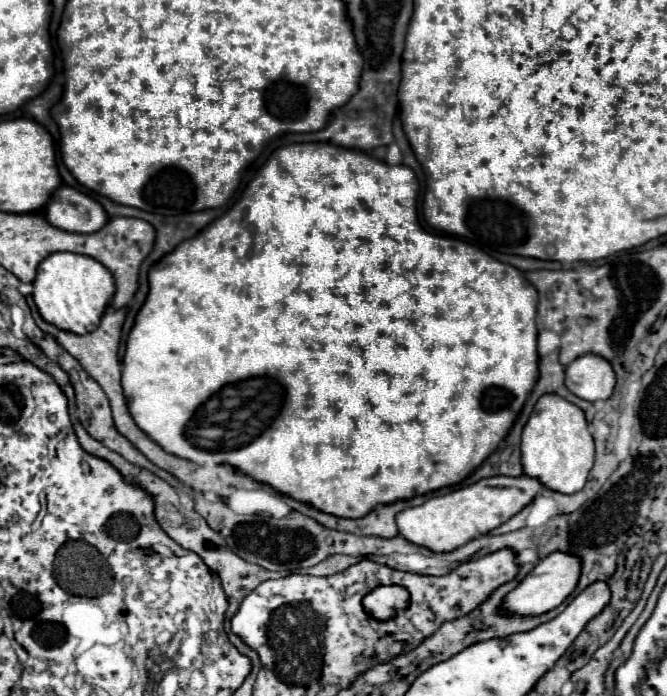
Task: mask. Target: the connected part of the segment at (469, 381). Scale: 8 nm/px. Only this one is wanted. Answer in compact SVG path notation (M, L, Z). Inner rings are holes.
M329 142L289 144L285 148L279 148L267 160L267 164L257 172L257 176L249 182L249 186L245 188L239 202L225 216L211 222L195 238L183 240L171 254L167 254L163 260L159 260L151 268L151 272L149 272L149 296L147 296L143 308L139 310L135 326L133 326L129 338L127 338L127 350L125 350L125 358L123 358L123 378L121 378L121 386L123 386L125 398L127 398L127 404L129 404L129 412L131 412L133 420L139 424L139 428L143 428L143 432L147 432L159 446L167 448L167 452L171 452L175 456L195 460L197 464L231 464L231 466L239 468L243 474L251 476L253 480L269 484L271 488L275 488L277 492L281 492L285 496L291 496L299 502L315 506L321 512L341 516L341 518L363 518L377 504L391 504L391 502L397 502L397 500L409 500L417 494L427 494L427 492L433 492L433 490L439 490L439 488L445 488L445 486L455 486L455 484L463 482L497 448L497 444L507 436L507 432L511 430L517 414L521 412L531 388L535 386L535 382L539 378L537 324L535 324L537 292L525 280L525 276L517 268L513 268L511 264L503 264L503 262L491 258L481 248L475 248L473 244L467 244L465 240L461 240L457 236L449 238L449 236L433 236L433 234L425 232L421 228L419 220L417 220L417 210L415 210L417 192L419 192L419 182L415 178L415 172L409 166L403 166L403 164L389 166L387 162L375 160L375 158L367 156L365 152L341 148L341 146L335 146L335 144L329 144ZM259 376L267 376L267 378L273 378L273 380L259 378ZM227 384L235 384L235 388L231 388L231 392L227 392ZM231 398L235 400L235 406L227 408L227 400L231 400ZM263 408L271 408L271 420L263 420Z

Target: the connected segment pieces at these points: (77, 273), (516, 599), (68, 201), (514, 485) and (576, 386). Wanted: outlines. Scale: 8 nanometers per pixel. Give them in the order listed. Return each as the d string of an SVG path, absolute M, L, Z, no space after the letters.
M55 252L47 256L37 268L33 286L33 300L41 316L49 324L75 334L93 332L115 294L113 274L99 260L75 252Z
M553 552L551 556L537 562L537 566L513 588L499 608L503 616L539 616L557 608L575 588L579 580L579 560L575 556L563 556L563 552Z
M61 186L53 192L49 204L45 206L45 216L57 228L67 228L67 232L97 232L107 222L107 212L89 194L79 192L71 186Z
M529 476L483 478L467 488L429 498L421 506L405 508L397 516L397 528L409 542L417 546L429 548L433 552L451 552L473 540L477 534L487 534L507 522L511 516L523 510L539 494L541 488L541 482Z
M579 356L567 366L565 386L587 402L607 400L615 388L615 372L601 356Z

